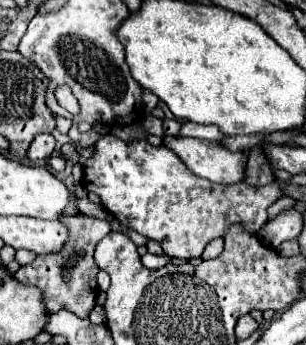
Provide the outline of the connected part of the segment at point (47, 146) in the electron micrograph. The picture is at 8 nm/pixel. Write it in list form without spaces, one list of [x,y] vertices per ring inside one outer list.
[[[40,134],[40,136],[36,136],[34,142],[30,144],[28,158],[30,158],[32,162],[50,158],[50,154],[54,152],[54,144],[56,144],[56,142],[54,142],[54,136],[50,136],[50,134]]]

